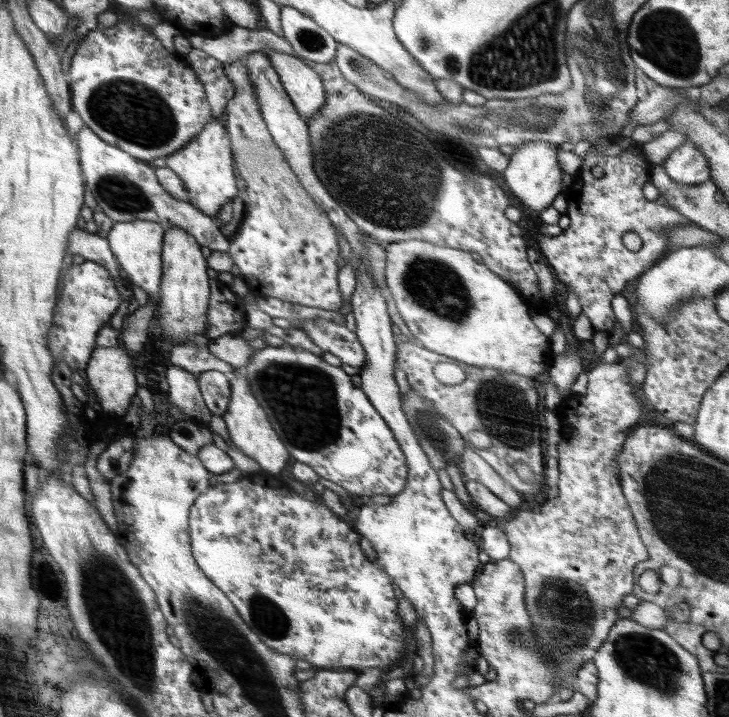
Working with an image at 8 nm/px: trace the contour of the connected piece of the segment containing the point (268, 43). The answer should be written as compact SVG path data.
M233 25L230 31L222 35L204 36L198 33L198 36L190 36L188 40L193 47L207 52L223 64L230 64L233 60L238 60L249 53L262 51L266 47L290 56L297 56L290 41L276 35L269 28L248 30Z

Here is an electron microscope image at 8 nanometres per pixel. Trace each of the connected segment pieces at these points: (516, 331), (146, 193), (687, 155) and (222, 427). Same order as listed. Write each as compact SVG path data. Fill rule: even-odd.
M414 239L390 243L386 245L385 251L384 274L387 288L415 342L454 362L459 361L473 367L492 366L531 379L544 374L551 366L554 357L549 337L534 326L529 315L530 308L516 290L500 280L500 276L490 272L481 261L475 260L471 252Z
M86 125L75 136L80 146L80 164L83 164L88 191L96 199L96 209L104 212L112 222L148 220L161 224L162 228L170 224L185 230L201 246L208 246L212 251L229 250L229 240L221 233L217 221L194 208L188 201L176 199L164 191L158 183L153 164L146 164L146 161L133 158L116 145L108 144Z
M684 144L662 163L666 174L676 184L696 186L711 180L711 169L706 158L694 150L694 145Z
M208 370L202 372L197 381L203 402L211 412L211 422L207 424L209 430L226 438L228 434L223 414L231 399L231 384L228 377L216 370Z

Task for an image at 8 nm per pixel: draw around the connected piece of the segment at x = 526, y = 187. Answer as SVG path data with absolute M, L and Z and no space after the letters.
M530 141L518 145L510 156L510 163L504 172L506 186L514 196L536 212L550 206L555 198L562 194L562 167L559 165L557 147L547 141Z

